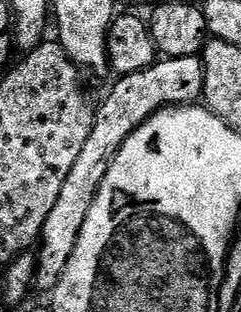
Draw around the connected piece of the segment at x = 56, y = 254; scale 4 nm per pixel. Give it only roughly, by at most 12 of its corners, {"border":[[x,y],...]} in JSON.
{"border":[[198,56],[163,57],[98,102],[37,242],[54,291],[111,160],[162,109],[198,102]]}

